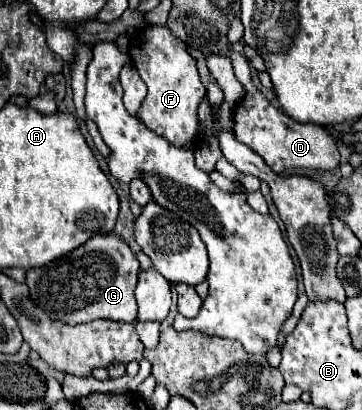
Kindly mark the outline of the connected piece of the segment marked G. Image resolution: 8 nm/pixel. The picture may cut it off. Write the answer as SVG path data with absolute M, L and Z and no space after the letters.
M110 232L92 236L76 250L42 268L28 270L26 284L30 288L30 298L54 320L62 320L66 324L82 324L98 318L136 322L138 308L134 288L138 282L138 272L140 264L134 252L120 236Z

